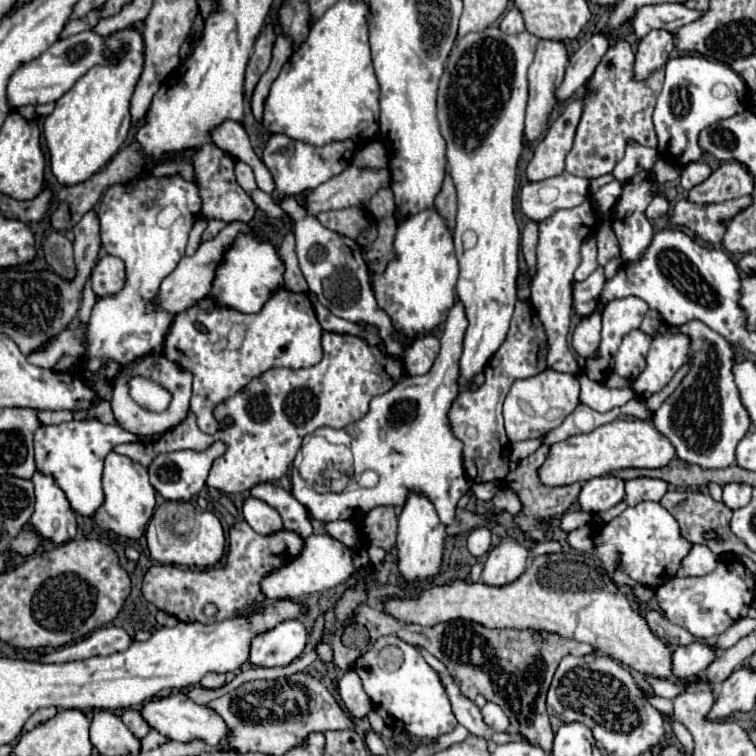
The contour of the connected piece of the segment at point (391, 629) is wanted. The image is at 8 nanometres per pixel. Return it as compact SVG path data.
M368 605L358 609L354 621L368 629L370 645L374 645L378 637L396 635L408 645L432 653L448 667L450 675L466 697L474 699L476 695L484 695L488 701L500 705L510 719L510 731L524 735L528 741L540 745L546 753L552 751L554 743L554 731L546 713L546 691L550 687L552 675L562 657L590 655L594 651L592 645L558 637L558 633L536 629L486 629L484 625L466 619L438 623L432 627L402 625L402 621L394 621L394 617Z

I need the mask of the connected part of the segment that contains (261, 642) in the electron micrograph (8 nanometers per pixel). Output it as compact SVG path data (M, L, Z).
M284 621L272 631L256 637L250 645L250 663L256 667L284 667L300 657L308 641L302 621Z

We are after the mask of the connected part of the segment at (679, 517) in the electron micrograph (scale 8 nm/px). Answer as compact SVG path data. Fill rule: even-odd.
M676 489L676 491L668 491L664 497L662 497L662 507L668 509L672 513L672 517L680 523L680 533L686 541L690 543L704 543L710 547L712 553L716 555L722 555L722 553L742 553L742 555L752 555L752 551L742 545L742 541L730 531L730 519L732 519L732 511L724 505L724 503L716 503L710 495L704 495L704 493L692 493L692 491L684 491L684 489ZM708 529L714 529L718 535L720 535L720 541L706 541L702 537L704 531Z

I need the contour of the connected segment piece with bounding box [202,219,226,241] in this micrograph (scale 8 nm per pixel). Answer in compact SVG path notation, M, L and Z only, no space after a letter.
M208 221L208 227L204 229L204 233L202 233L202 241L210 241L210 239L214 239L218 233L220 233L220 229L224 227L226 223L224 221Z

